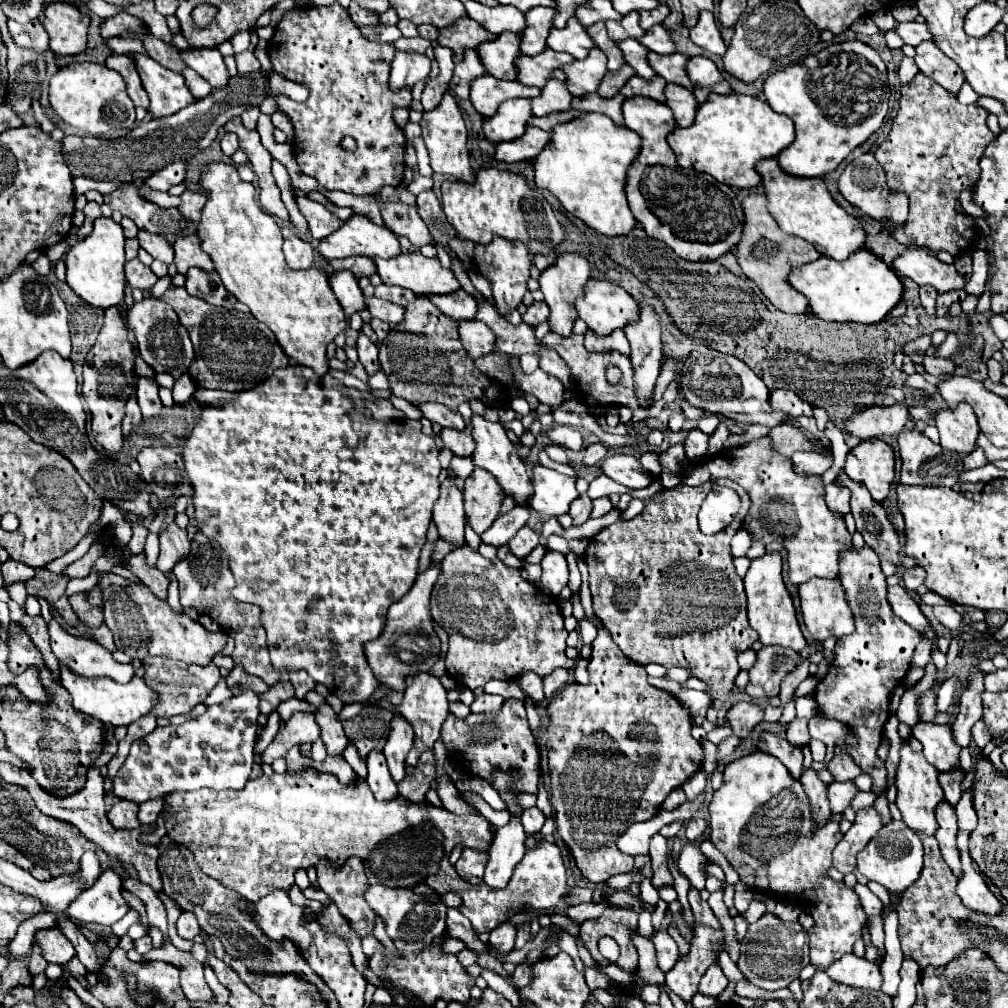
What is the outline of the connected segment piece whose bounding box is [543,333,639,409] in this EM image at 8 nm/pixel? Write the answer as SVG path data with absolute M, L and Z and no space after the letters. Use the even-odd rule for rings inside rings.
M547 333L543 337L543 345L547 349L557 351L563 357L563 361L567 363L567 367L571 369L571 377L573 377L575 389L579 393L579 399L585 405L589 405L589 407L627 405L631 409L637 409L639 407L639 401L635 397L635 371L633 371L633 365L631 365L629 355L623 355L619 351L607 351L607 353L591 353L591 351L585 351L585 347L583 347L583 335L569 335L567 339L563 339L557 333ZM607 365L615 365L615 367L621 369L621 381L619 383L611 385L607 381L607 377L605 377Z

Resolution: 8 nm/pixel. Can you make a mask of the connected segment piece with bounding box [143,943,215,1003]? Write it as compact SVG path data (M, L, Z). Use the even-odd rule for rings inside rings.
M171 943L159 949L151 949L143 955L149 961L165 961L181 967L181 987L189 1001L201 1001L201 1003L215 1003L215 995L205 983L203 977L203 965L193 959L191 953L179 951Z

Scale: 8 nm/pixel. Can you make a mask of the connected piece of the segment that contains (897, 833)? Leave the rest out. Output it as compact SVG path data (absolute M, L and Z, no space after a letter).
M901 821L887 823L875 841L869 841L865 851L857 853L857 869L863 873L869 881L881 883L885 889L893 893L903 893L911 883L917 881L923 867L923 845L919 841L919 835L913 833L913 829L905 827Z

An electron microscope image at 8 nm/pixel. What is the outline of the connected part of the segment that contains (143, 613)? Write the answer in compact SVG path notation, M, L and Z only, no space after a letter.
M103 573L95 587L103 595L105 623L115 637L117 649L131 655L133 659L143 661L151 655L163 655L185 663L209 665L227 643L225 633L211 633L197 619L173 611L167 601L153 595L141 581L129 581L115 573Z

